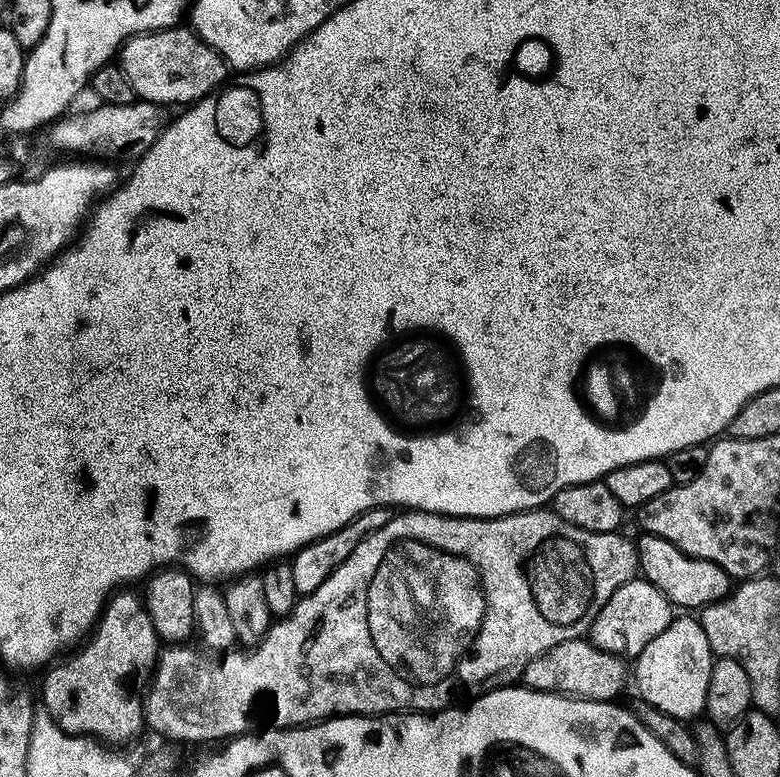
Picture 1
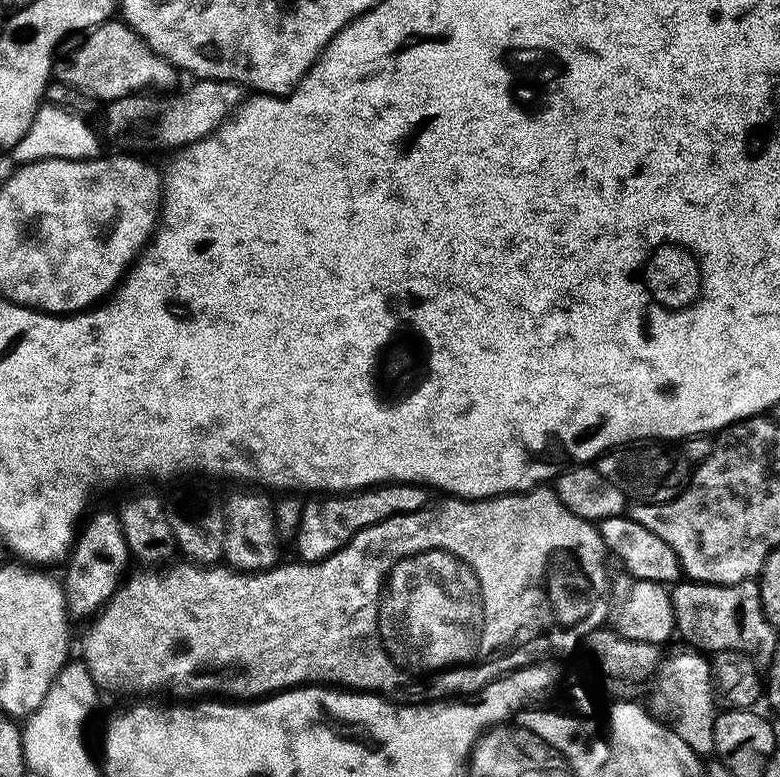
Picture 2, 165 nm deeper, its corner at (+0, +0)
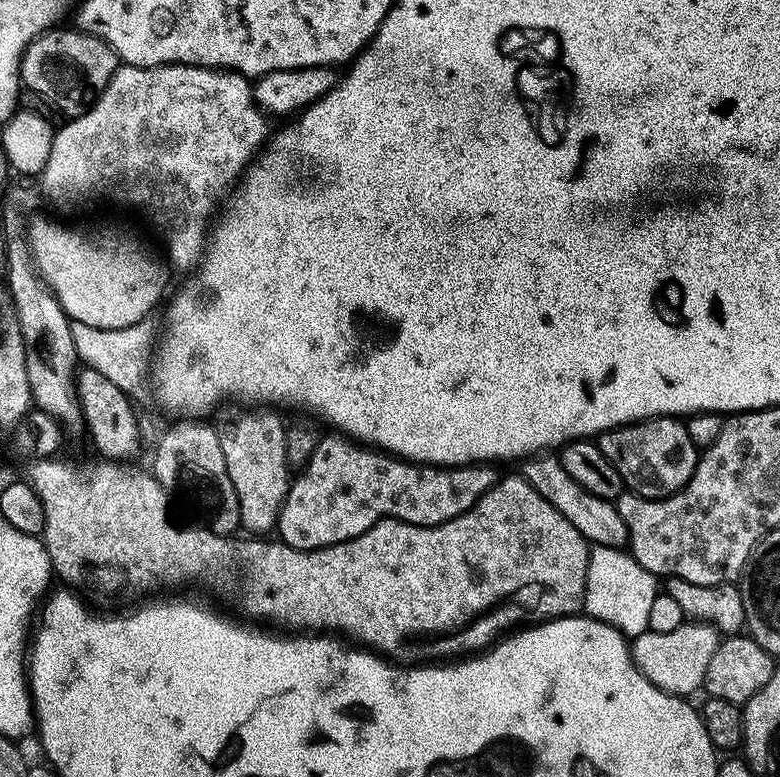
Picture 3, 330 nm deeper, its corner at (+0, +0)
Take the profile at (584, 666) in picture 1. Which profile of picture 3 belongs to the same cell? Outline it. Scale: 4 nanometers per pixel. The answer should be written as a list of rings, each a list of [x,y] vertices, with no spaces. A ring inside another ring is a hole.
[[[685,622],[678,630],[669,630],[667,634],[651,630],[635,637],[631,641],[630,651],[636,668],[654,686],[671,696],[691,697],[691,692],[700,692],[706,678],[706,666],[710,666],[710,658],[714,658],[714,650],[718,650],[722,636],[710,624],[703,622]]]

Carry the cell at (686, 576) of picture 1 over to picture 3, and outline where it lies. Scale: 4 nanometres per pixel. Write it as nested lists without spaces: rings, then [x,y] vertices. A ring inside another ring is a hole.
[[[537,454],[525,459],[522,467],[524,480],[530,482],[530,486],[534,486],[534,490],[538,490],[538,494],[542,494],[542,498],[546,498],[546,502],[550,502],[550,506],[554,506],[554,510],[558,510],[558,514],[562,514],[562,518],[566,518],[566,522],[570,522],[570,526],[574,526],[589,545],[624,548],[628,544],[626,522],[622,522],[622,514],[618,514],[615,503],[598,498],[598,494],[590,494],[590,490],[582,490],[582,486],[566,474],[559,455]]]

